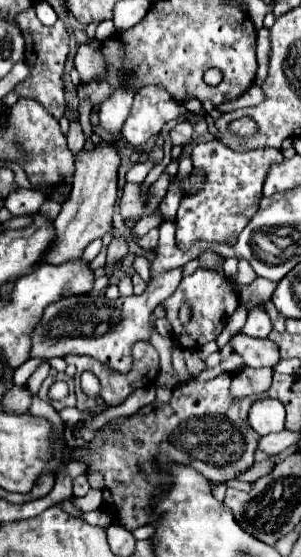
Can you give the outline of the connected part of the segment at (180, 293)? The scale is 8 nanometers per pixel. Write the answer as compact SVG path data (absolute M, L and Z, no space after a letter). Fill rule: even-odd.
M197 269L193 275L187 275L187 277L179 283L177 291L175 291L169 299L165 299L161 305L163 305L165 311L167 311L167 319L169 319L171 331L173 331L173 341L177 343L177 347L197 351L197 349L203 347L205 343L217 339L217 335L219 335L219 331L221 331L221 329L219 329L219 319L225 317L225 325L227 325L227 321L229 321L229 317L233 315L233 311L237 309L239 301L237 301L237 293L235 293L235 289L233 289L233 281L229 281L229 279L223 281L223 277L221 277L217 271ZM183 301L189 301L191 307L193 307L193 319L191 319L191 323L187 323L187 325L181 325L181 321L179 321L179 317L177 317L179 305L181 305Z

